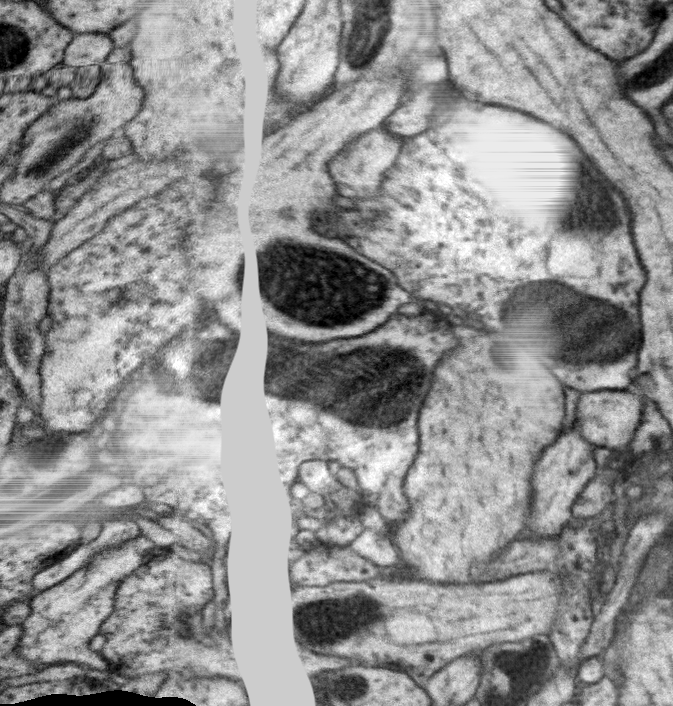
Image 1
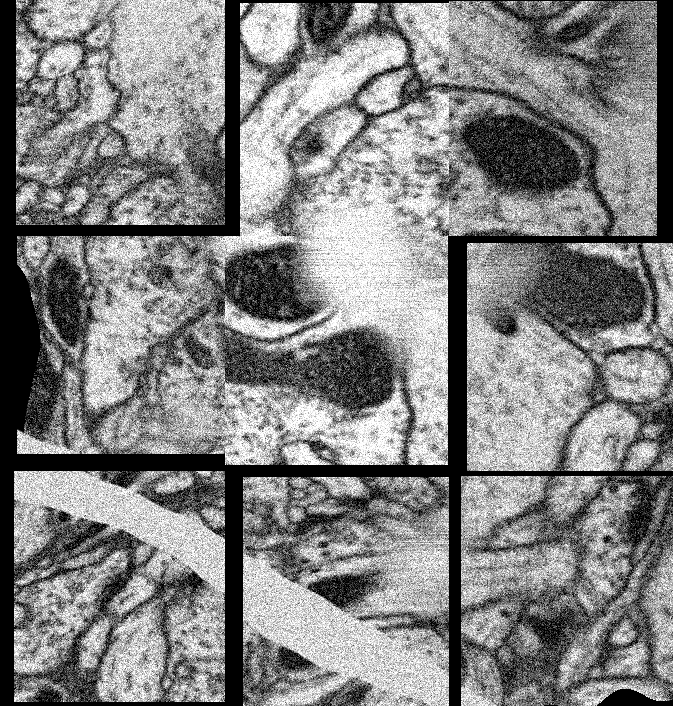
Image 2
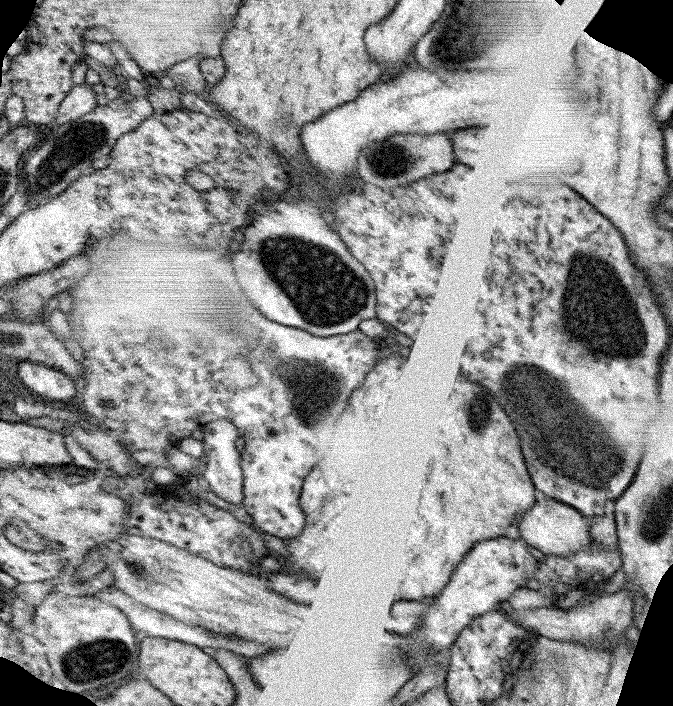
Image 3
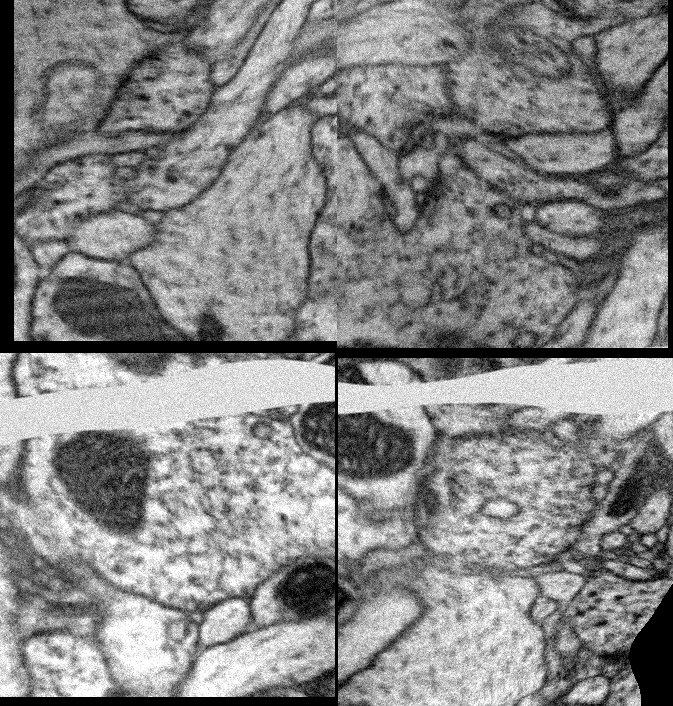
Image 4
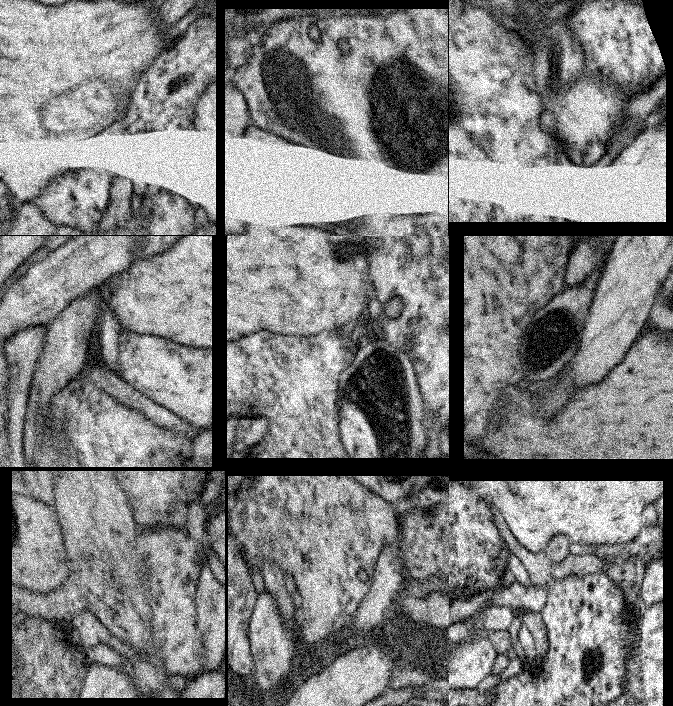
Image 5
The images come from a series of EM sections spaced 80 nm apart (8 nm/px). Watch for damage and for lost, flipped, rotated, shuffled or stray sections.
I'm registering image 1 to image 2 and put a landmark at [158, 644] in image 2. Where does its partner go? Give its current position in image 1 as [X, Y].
[94, 606]

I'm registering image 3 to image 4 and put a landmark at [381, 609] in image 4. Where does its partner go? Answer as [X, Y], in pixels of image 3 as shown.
[337, 140]

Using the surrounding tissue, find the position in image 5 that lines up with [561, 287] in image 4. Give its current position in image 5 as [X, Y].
[327, 611]

